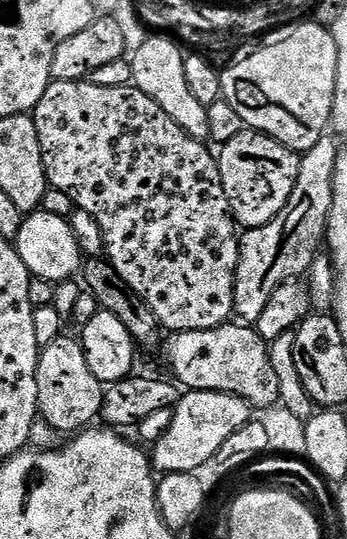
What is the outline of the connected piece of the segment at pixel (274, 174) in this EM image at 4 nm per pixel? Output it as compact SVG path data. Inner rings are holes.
M62 81L61 83L52 82L46 89L42 101L38 101L34 112L36 128L38 129L38 145L42 145L42 165L46 169L49 187L62 189L71 197L73 204L79 210L90 213L94 221L102 229L104 238L104 254L112 268L150 305L154 317L160 322L161 328L172 330L172 333L181 331L201 331L202 329L214 329L222 324L229 322L233 318L234 312L234 285L236 284L236 266L240 260L240 235L236 231L236 223L232 220L232 215L241 223L241 228L251 229L261 227L278 213L290 201L290 193L294 193L294 185L298 181L298 169L300 168L300 155L290 150L286 145L282 145L277 139L271 139L268 135L263 135L261 131L245 129L234 137L234 141L223 144L220 151L220 167L216 164L214 156L208 152L209 144L207 142L190 137L186 129L178 125L146 93L142 93L134 85L131 87L119 87L118 89L102 89L102 85L94 85L90 81Z

